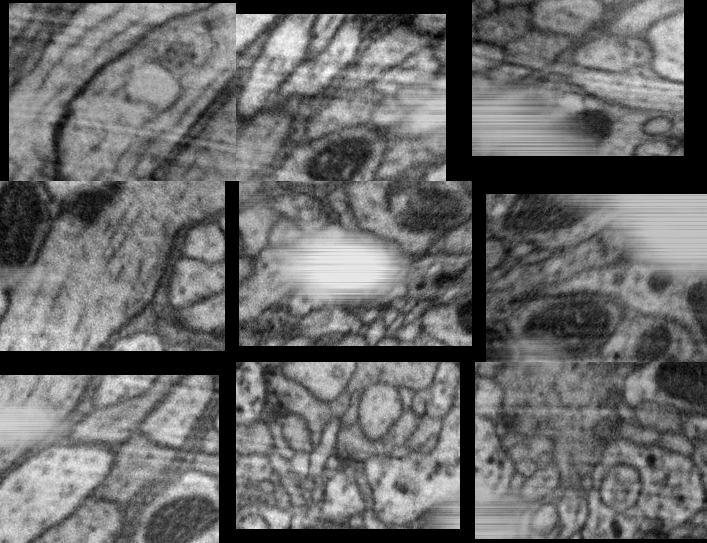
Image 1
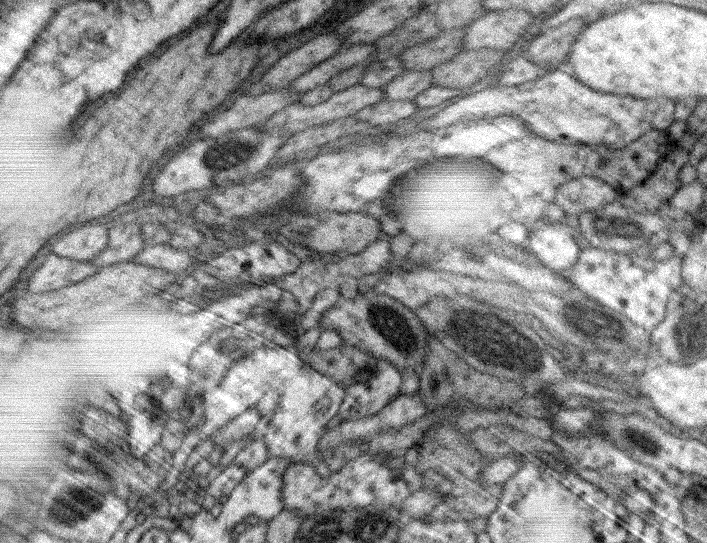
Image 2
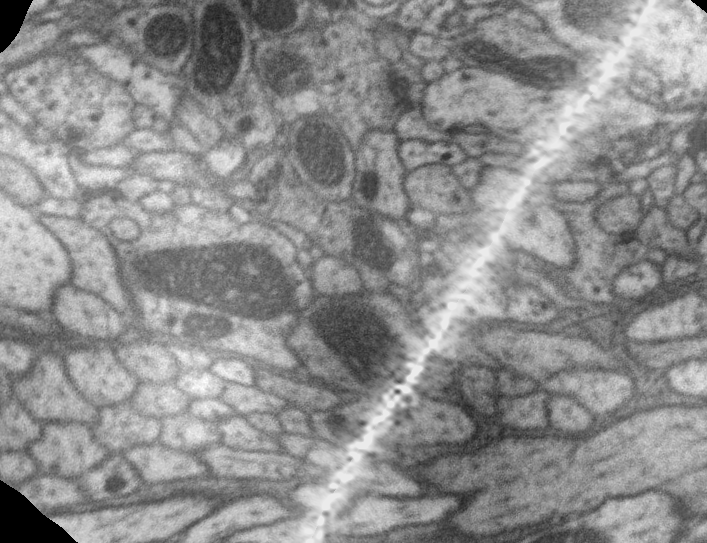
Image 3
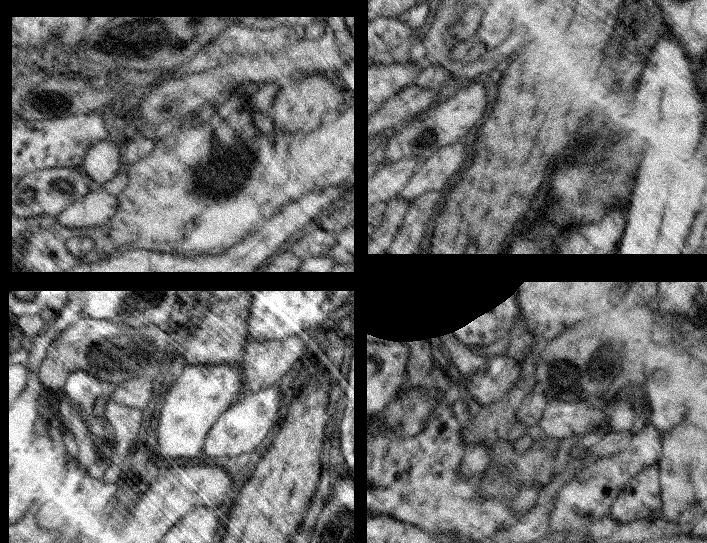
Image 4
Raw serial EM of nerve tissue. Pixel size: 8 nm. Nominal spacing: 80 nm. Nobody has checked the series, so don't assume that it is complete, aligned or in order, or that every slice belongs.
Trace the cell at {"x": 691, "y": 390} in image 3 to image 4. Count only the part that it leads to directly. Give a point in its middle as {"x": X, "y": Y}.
{"x": 241, "y": 426}

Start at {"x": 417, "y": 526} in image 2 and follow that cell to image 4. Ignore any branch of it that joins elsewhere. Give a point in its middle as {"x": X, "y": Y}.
{"x": 484, "y": 387}

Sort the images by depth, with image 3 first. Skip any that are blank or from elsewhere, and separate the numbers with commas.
3, 1, 2, 4

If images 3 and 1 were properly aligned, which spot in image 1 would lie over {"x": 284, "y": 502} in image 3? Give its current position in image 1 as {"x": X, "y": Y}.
{"x": 350, "y": 34}

